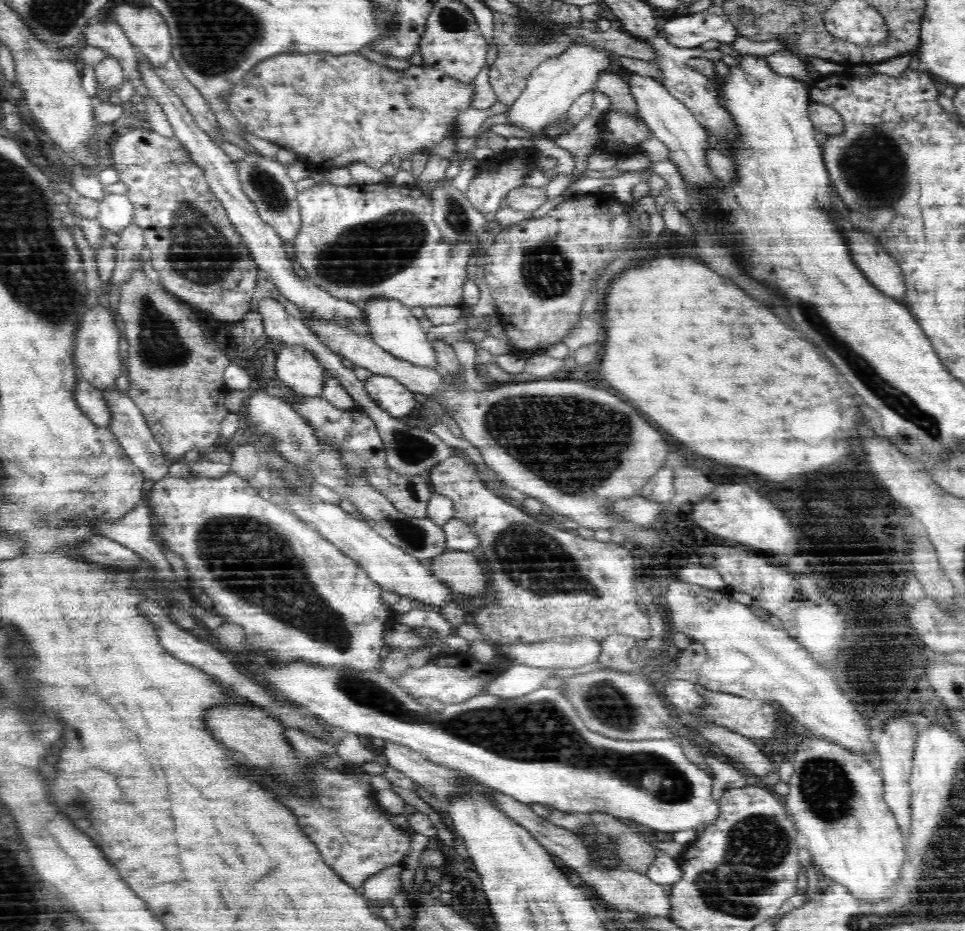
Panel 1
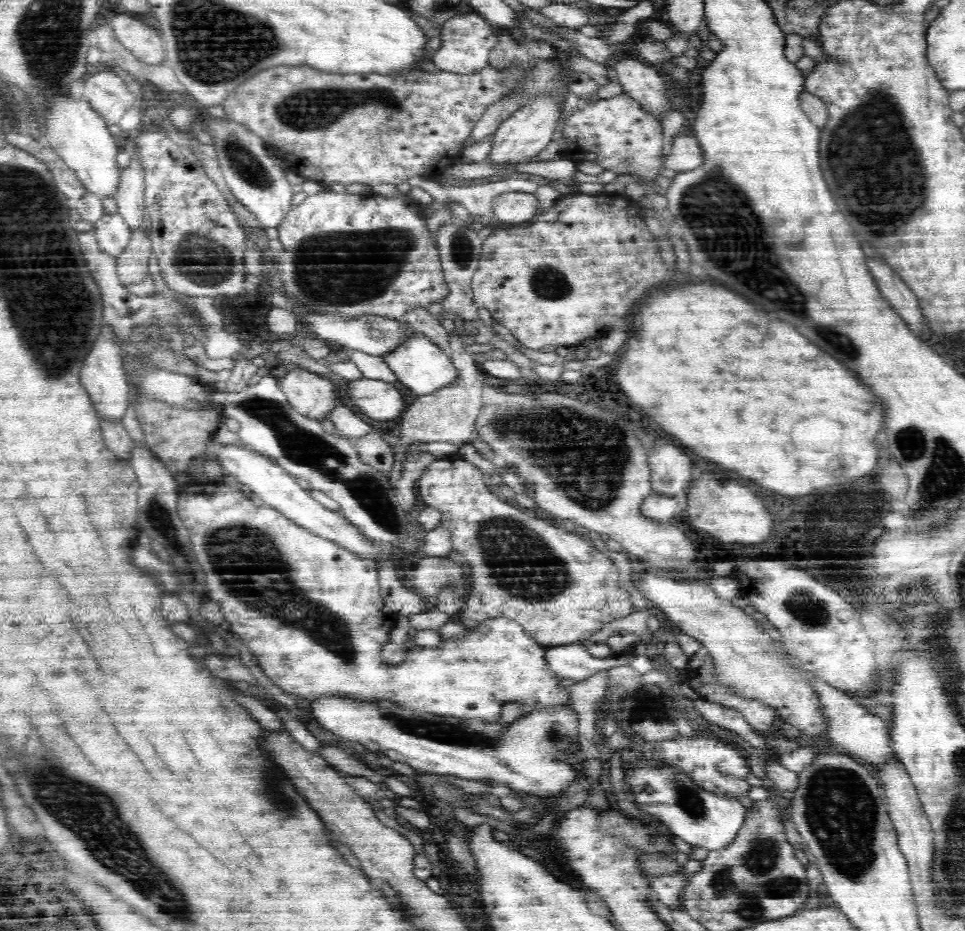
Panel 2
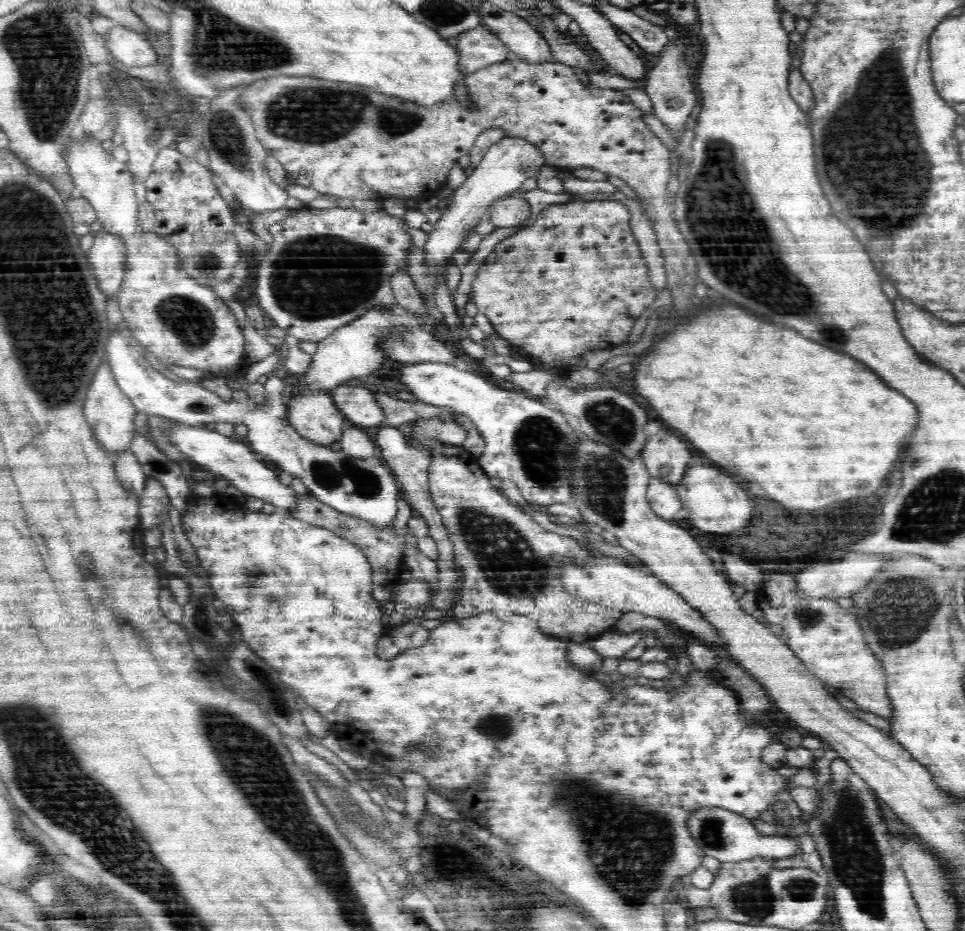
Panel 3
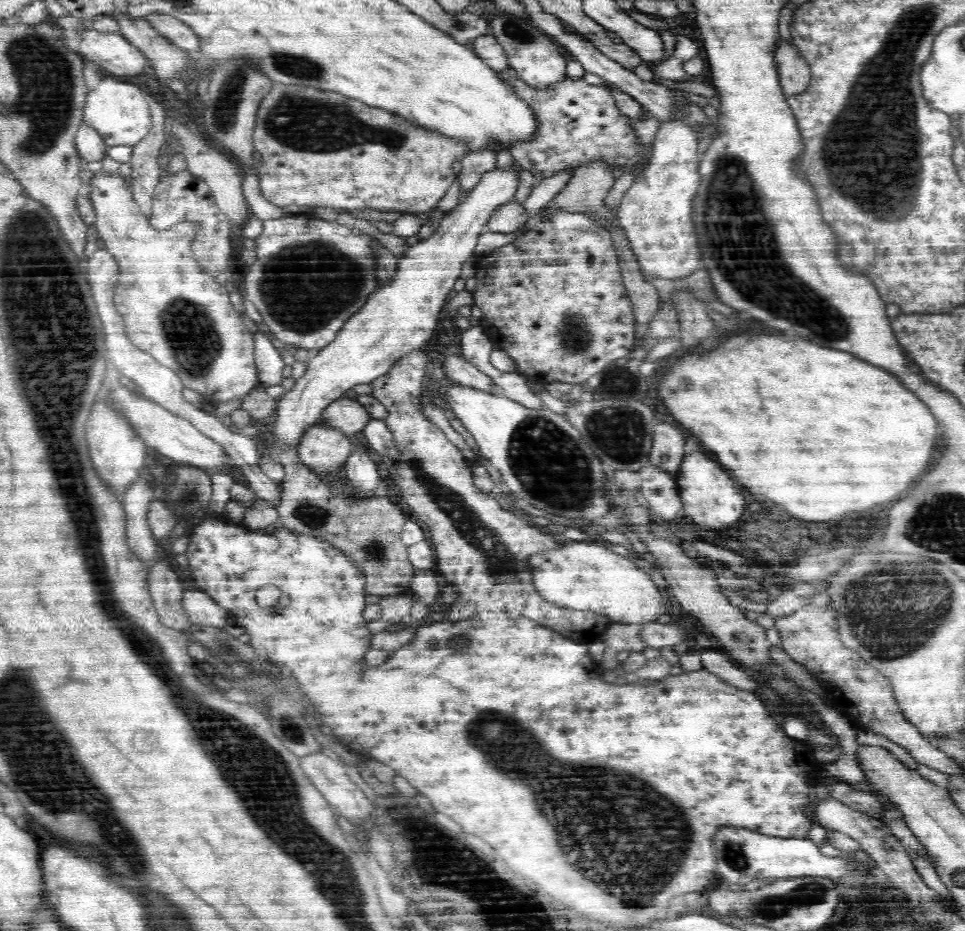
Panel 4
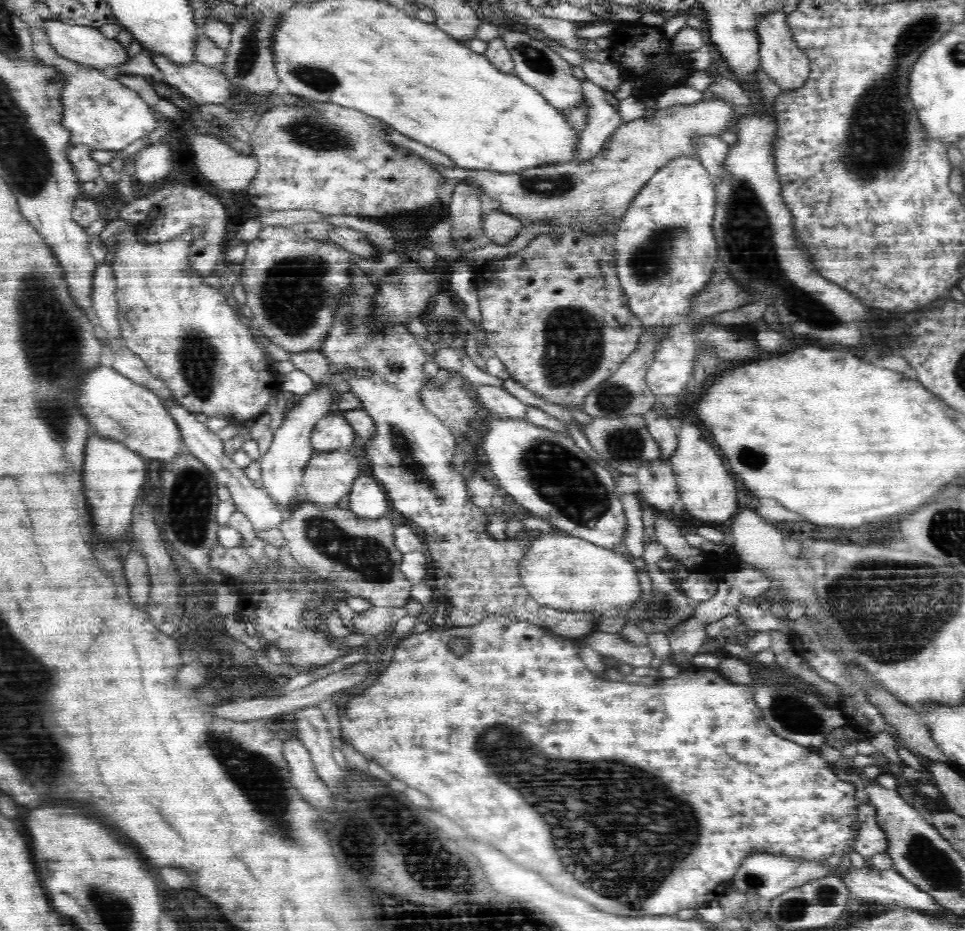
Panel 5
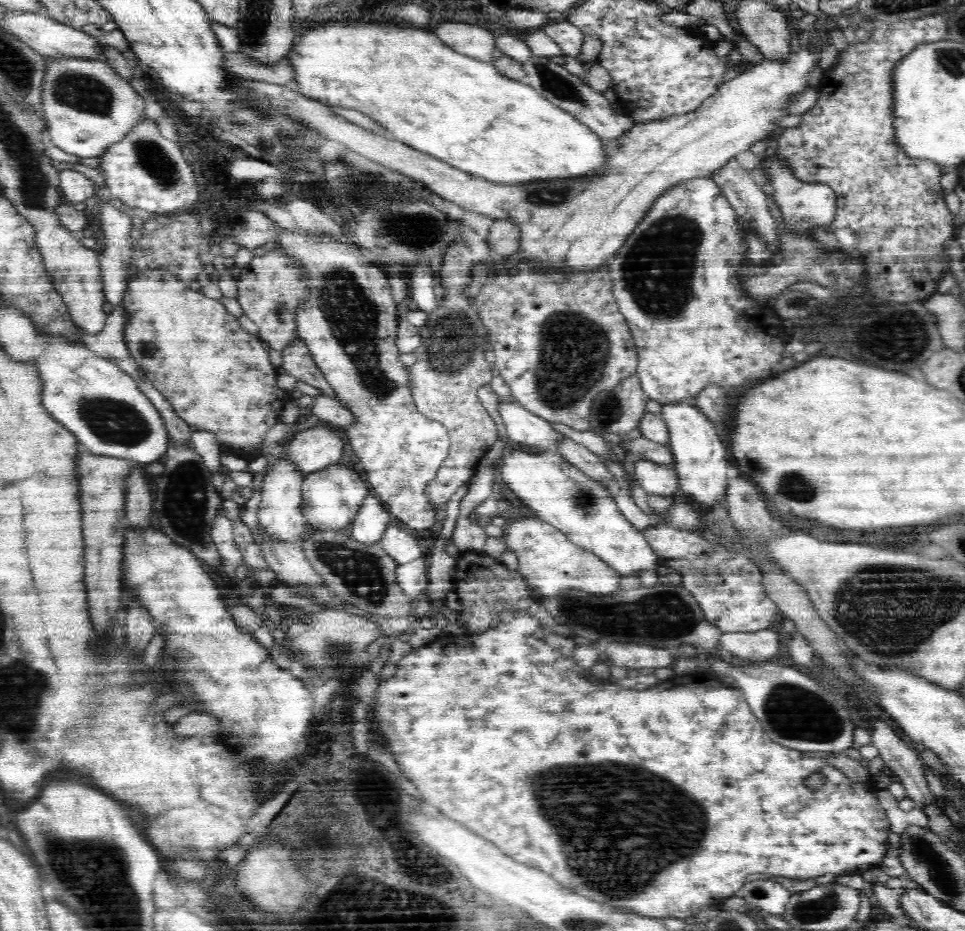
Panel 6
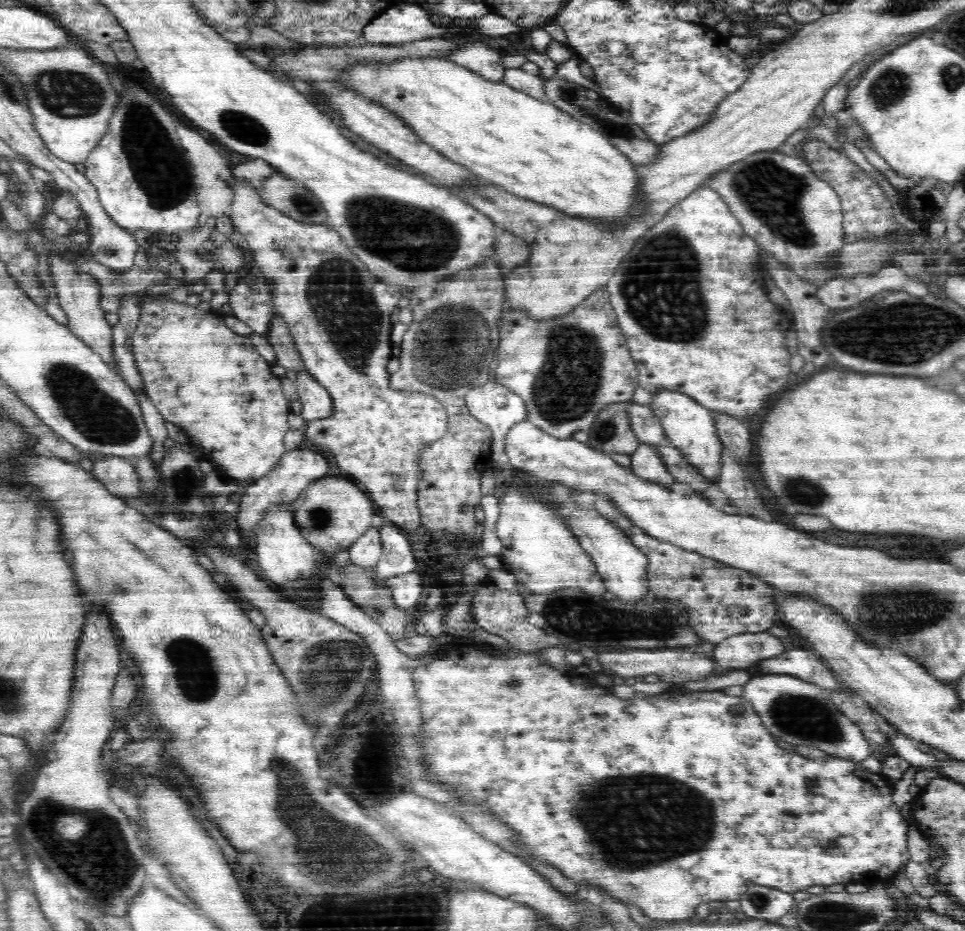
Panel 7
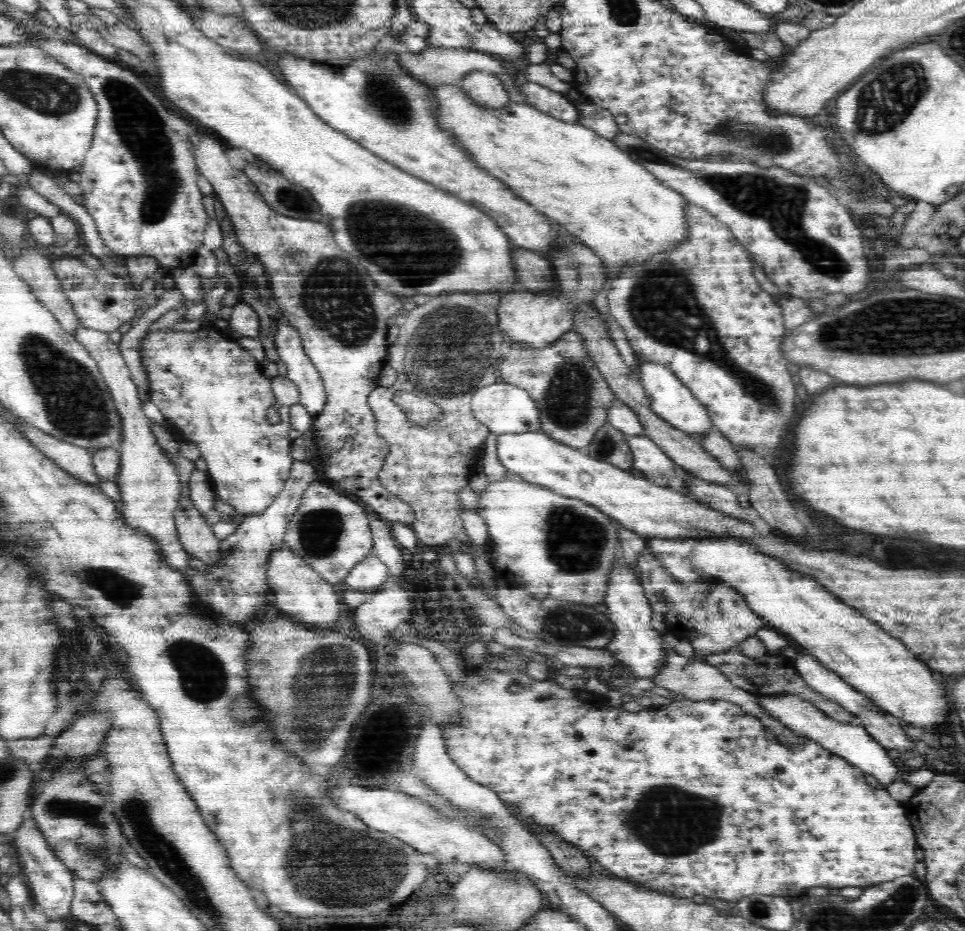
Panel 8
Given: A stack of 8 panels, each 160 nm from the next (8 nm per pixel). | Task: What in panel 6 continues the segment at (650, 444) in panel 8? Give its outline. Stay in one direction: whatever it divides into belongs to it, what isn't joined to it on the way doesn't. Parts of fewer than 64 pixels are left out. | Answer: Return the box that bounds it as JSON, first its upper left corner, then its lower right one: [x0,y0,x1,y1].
[634,459,681,499]

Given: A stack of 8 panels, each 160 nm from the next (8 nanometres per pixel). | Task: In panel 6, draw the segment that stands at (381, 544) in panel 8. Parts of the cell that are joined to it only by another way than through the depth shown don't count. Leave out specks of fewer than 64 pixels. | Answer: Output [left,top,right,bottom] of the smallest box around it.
[380,521,422,564]

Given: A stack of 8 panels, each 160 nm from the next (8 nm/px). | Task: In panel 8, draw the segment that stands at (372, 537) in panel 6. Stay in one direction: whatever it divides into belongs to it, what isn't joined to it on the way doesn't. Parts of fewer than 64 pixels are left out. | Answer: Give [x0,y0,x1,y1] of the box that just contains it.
[343,553,388,598]

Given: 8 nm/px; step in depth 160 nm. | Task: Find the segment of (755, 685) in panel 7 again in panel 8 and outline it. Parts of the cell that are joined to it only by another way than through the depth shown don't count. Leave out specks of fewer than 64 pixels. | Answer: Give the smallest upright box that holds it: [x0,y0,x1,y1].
[758,695,899,786]

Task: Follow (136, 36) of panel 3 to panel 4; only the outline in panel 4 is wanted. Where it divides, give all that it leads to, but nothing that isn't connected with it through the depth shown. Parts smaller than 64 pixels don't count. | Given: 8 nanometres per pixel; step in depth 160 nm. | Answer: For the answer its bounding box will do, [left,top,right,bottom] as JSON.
[77,30,150,76]

